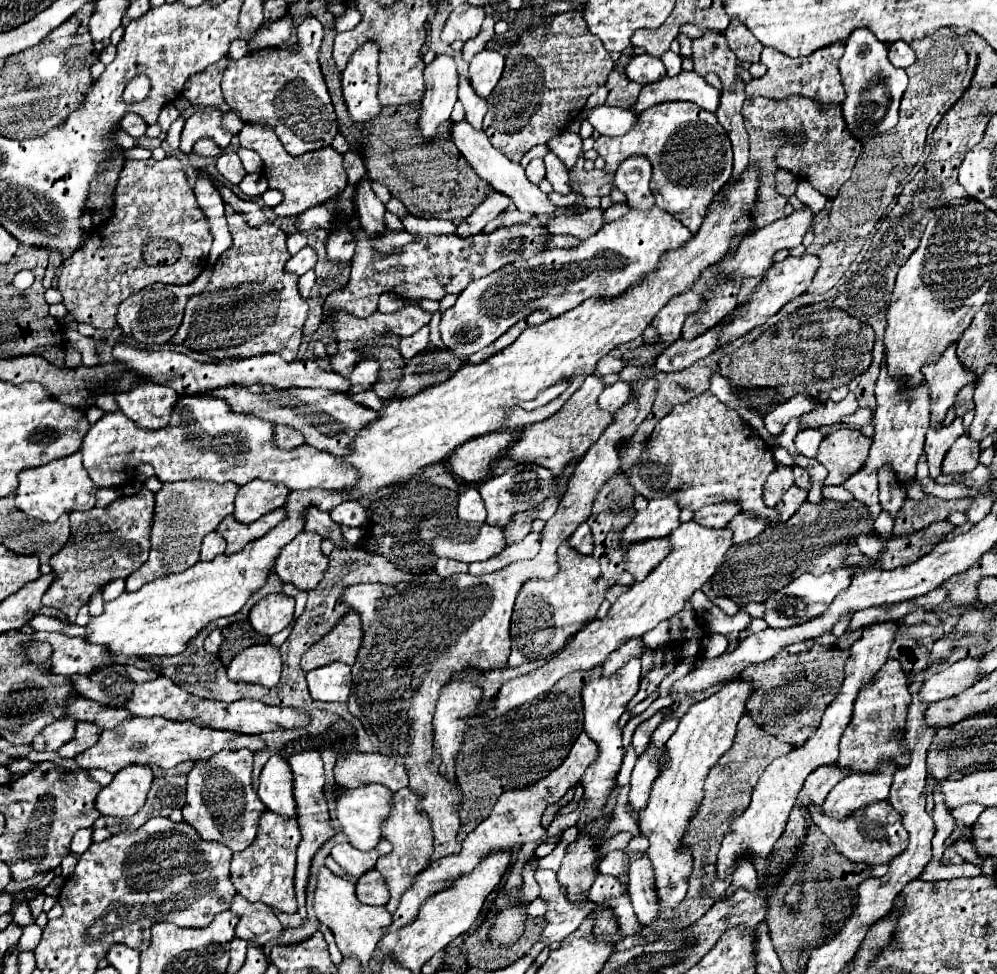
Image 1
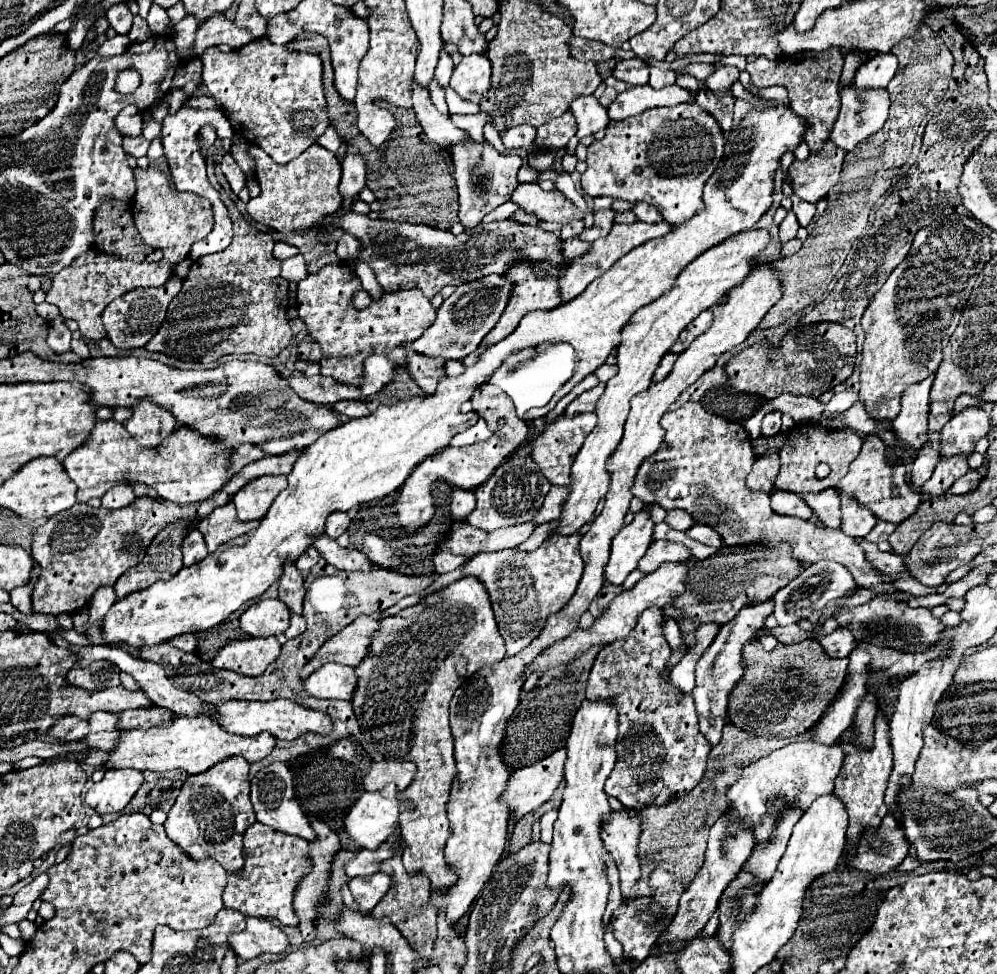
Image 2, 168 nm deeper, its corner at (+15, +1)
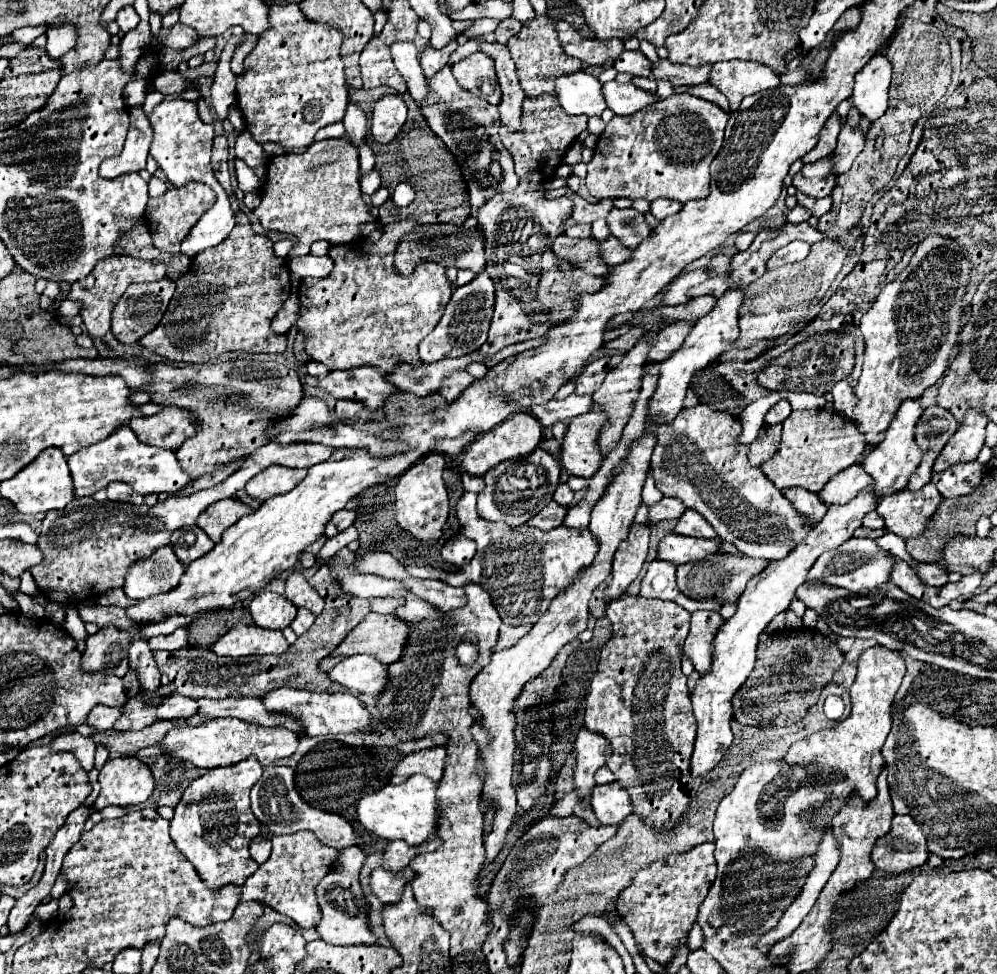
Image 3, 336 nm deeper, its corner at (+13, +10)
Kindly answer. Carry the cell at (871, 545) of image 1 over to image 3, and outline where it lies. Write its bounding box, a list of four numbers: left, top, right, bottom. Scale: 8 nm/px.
[917,564,947,586]

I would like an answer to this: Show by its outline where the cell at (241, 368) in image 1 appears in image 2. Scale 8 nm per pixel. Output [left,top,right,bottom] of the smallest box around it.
[283,373,363,405]

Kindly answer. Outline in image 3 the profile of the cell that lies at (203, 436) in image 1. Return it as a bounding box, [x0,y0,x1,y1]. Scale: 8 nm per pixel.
[67,426,191,498]

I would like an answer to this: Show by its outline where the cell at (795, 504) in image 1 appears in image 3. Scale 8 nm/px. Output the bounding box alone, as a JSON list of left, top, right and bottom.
[783,488,827,526]

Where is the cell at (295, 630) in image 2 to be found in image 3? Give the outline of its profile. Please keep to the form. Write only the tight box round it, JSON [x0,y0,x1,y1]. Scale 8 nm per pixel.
[291,608,315,636]

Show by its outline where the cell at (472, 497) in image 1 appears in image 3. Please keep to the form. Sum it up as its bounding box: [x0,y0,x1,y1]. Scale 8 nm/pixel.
[463,474,483,492]

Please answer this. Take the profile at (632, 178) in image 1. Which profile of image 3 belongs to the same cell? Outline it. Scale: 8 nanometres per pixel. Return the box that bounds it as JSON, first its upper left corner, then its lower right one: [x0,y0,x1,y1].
[651,198,683,220]

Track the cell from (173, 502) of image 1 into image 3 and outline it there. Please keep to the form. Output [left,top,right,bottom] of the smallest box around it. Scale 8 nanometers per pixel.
[123,546,185,600]

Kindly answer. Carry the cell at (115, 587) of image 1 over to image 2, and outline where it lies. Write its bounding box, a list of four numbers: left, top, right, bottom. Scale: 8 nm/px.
[85,587,117,631]

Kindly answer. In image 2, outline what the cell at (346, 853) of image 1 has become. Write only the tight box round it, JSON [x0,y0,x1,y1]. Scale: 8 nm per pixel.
[345,843,393,877]

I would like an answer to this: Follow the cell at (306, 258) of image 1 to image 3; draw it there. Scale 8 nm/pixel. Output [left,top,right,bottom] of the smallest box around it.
[289,256,333,278]

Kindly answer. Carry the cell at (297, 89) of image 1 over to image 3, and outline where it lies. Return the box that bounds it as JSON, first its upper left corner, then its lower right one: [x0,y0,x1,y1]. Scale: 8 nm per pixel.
[237,4,349,150]

